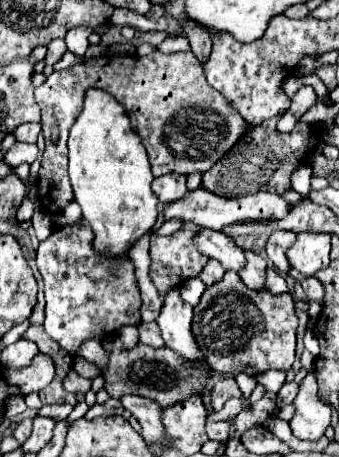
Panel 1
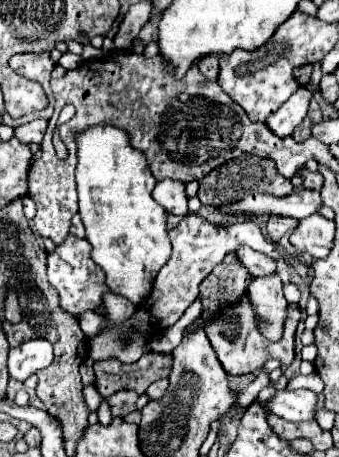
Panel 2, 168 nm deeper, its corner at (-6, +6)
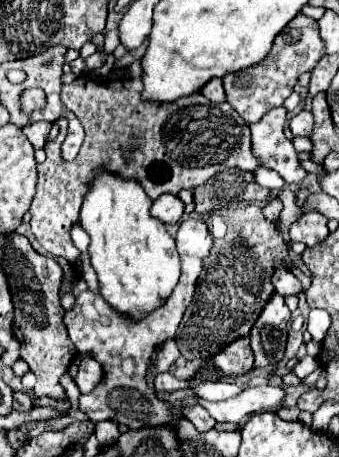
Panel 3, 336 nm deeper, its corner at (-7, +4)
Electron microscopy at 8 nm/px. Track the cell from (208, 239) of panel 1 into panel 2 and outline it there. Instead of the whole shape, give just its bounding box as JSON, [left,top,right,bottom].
[235,245,275,277]

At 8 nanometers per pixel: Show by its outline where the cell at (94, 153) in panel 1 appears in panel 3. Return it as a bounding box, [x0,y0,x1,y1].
[80,169,180,319]

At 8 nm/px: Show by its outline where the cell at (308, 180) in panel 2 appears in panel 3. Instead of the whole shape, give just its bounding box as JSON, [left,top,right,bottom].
[250,107,306,183]

